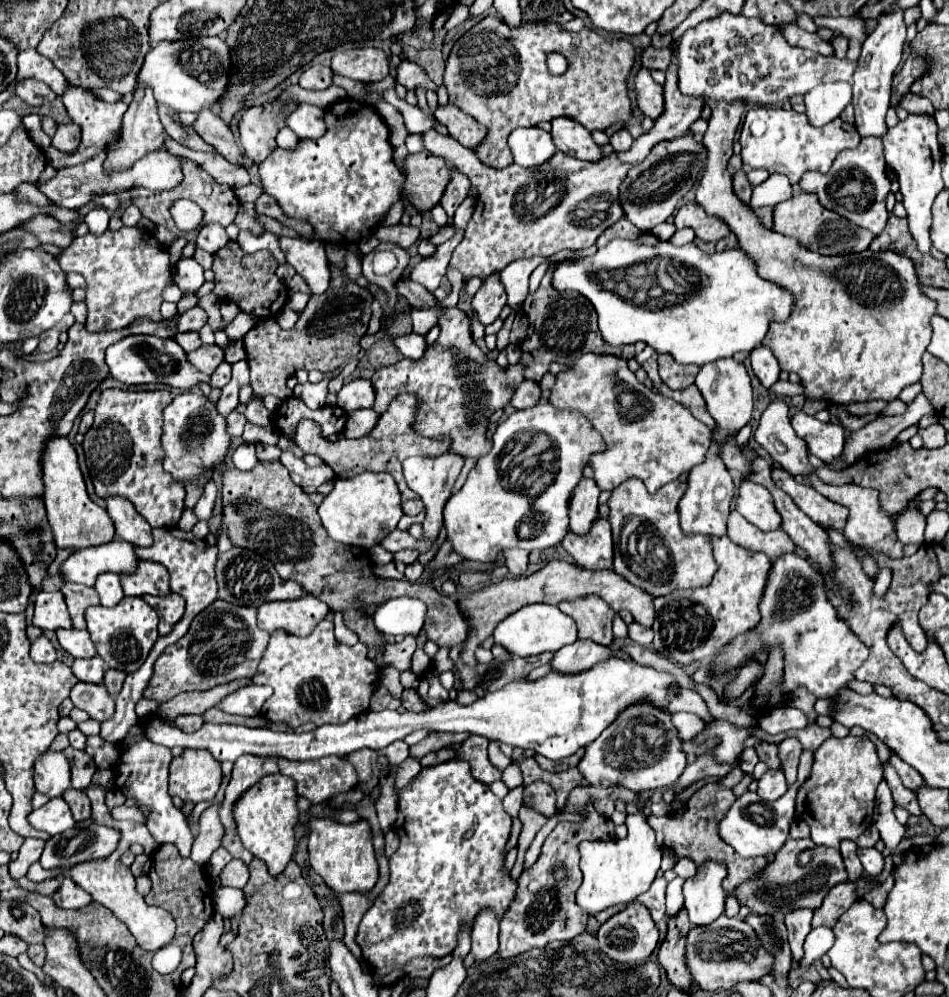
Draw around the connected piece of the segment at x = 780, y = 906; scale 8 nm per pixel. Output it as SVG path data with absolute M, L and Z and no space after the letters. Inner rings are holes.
M809 837L807 839L787 839L787 843L781 847L781 851L775 855L775 861L765 867L763 875L759 879L751 879L751 883L739 887L739 891L731 891L737 895L739 903L749 905L751 913L757 915L773 915L775 911L779 913L789 913L799 907L809 907L817 909L827 891L835 883L847 881L847 871L843 867L841 853L831 847L815 845Z

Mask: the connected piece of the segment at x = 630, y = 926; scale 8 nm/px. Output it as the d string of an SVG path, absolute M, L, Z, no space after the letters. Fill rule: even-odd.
M633 901L621 913L617 913L609 921L605 921L599 927L595 937L599 941L599 949L609 959L613 959L617 963L635 963L635 961L647 961L647 957L653 953L653 949L659 941L659 931L651 919L647 907L641 907L641 903Z

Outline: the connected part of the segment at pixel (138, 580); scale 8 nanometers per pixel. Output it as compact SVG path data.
M139 559L133 573L123 573L121 587L125 595L167 595L169 593L169 573L163 565L155 561Z

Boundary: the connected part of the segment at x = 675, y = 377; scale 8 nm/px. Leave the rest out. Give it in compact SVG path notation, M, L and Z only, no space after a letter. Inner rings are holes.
M669 353L659 355L659 375L669 389L685 389L695 383L695 365L681 365Z

